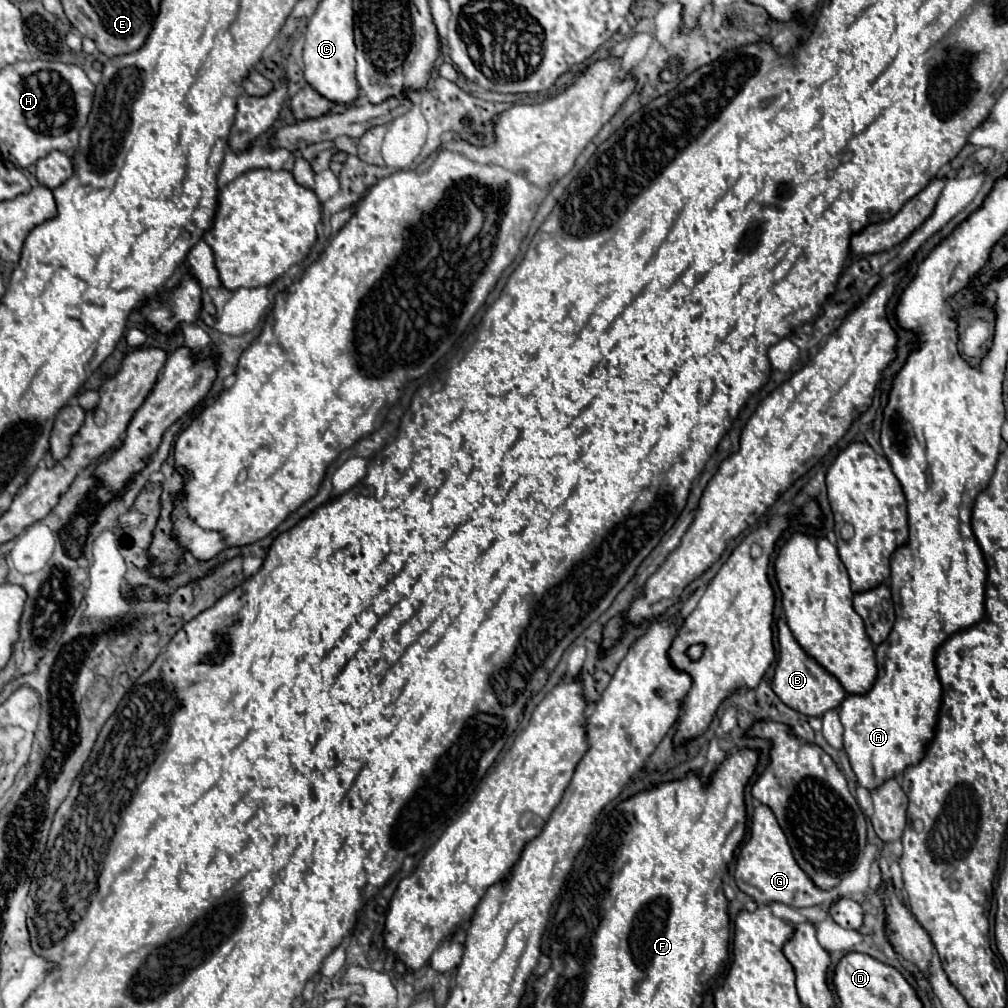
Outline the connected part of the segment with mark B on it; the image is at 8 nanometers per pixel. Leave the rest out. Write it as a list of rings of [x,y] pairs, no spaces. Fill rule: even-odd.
[[[784,618],[778,620],[778,640],[780,640],[780,660],[776,664],[776,674],[772,680],[772,690],[778,694],[778,698],[790,708],[810,716],[822,716],[826,710],[838,708],[842,698],[846,698],[846,690],[842,688],[836,676],[826,672],[810,654],[804,652],[804,648],[792,636]]]

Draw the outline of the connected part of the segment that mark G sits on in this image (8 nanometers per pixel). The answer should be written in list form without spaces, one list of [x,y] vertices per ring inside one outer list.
[[[758,804],[754,808],[752,826],[750,826],[750,838],[740,848],[740,854],[736,858],[736,870],[734,870],[736,886],[752,896],[758,904],[770,904],[770,902],[784,902],[794,908],[802,906],[818,906],[838,896],[838,888],[832,890],[818,890],[810,878],[802,872],[802,868],[796,864],[792,850],[786,842],[786,836],[782,828],[778,826],[772,810],[764,804]]]

